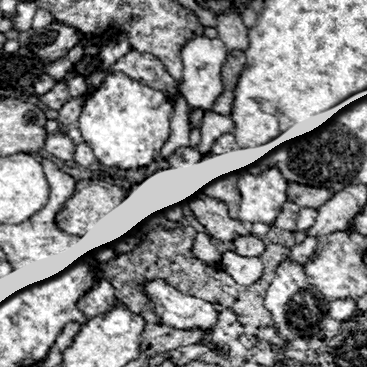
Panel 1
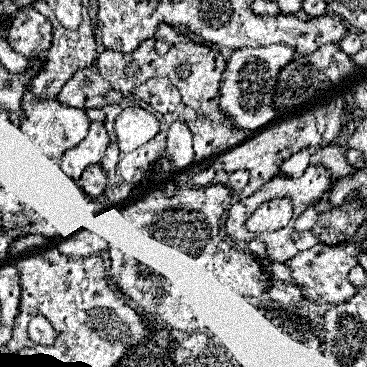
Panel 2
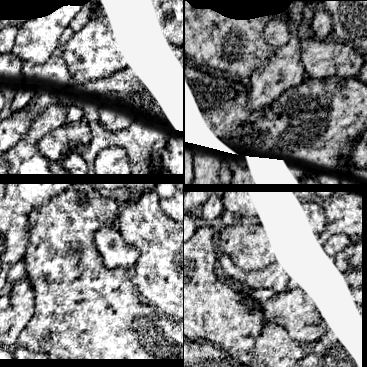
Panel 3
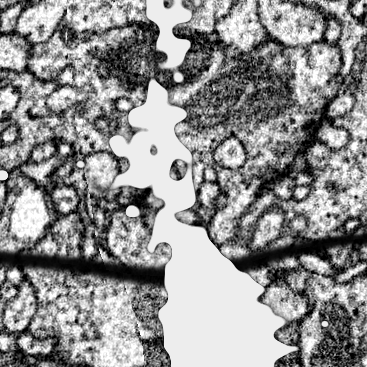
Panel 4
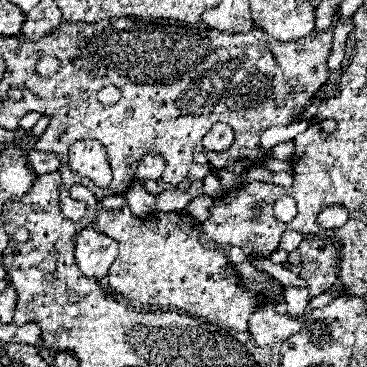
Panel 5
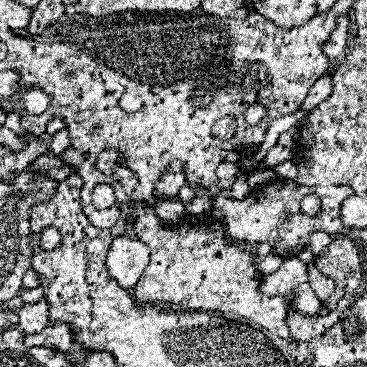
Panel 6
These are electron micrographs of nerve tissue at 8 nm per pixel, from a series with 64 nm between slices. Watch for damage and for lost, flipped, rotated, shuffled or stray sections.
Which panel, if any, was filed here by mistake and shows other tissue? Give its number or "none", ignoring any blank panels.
1

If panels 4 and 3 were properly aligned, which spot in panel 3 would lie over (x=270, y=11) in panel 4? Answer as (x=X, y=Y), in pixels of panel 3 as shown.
(x=305, y=48)

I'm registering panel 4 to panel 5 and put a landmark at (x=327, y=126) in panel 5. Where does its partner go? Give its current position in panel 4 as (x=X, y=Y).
(x=337, y=139)

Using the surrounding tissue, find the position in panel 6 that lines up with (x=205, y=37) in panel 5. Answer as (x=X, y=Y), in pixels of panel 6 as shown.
(x=208, y=29)

